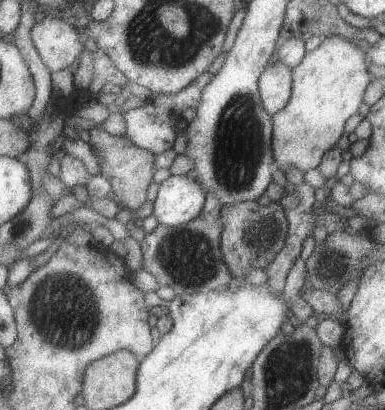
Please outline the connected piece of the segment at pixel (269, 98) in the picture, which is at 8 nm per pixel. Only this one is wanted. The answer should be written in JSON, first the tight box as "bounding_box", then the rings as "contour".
{"bounding_box":[258,60,292,115],"contour":[[[278,60],[262,72],[258,84],[262,88],[263,104],[267,112],[274,115],[282,111],[291,100],[292,68]]]}

